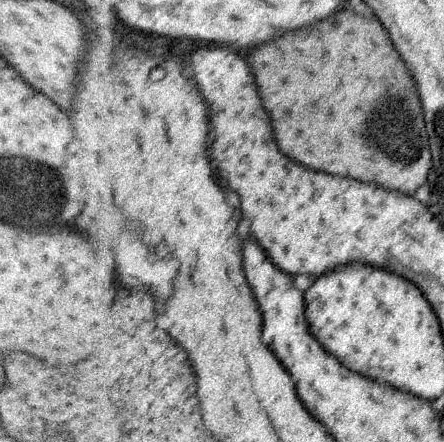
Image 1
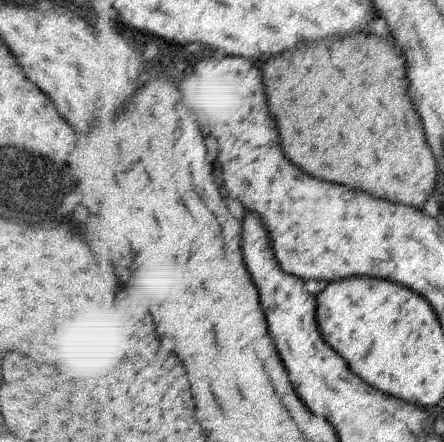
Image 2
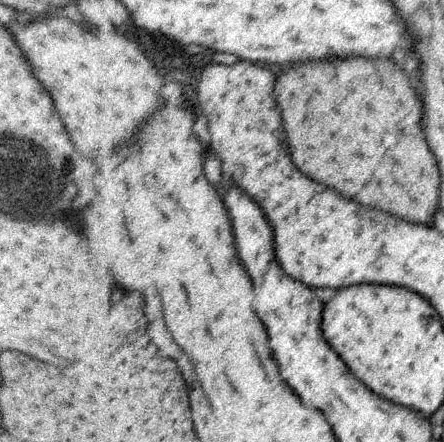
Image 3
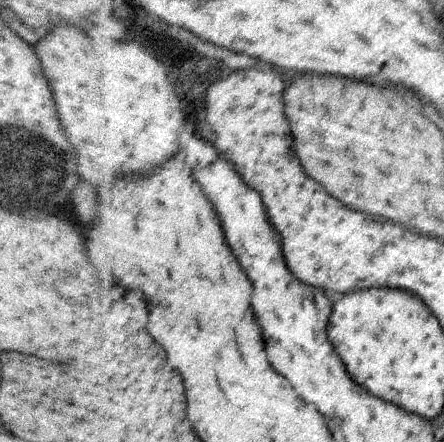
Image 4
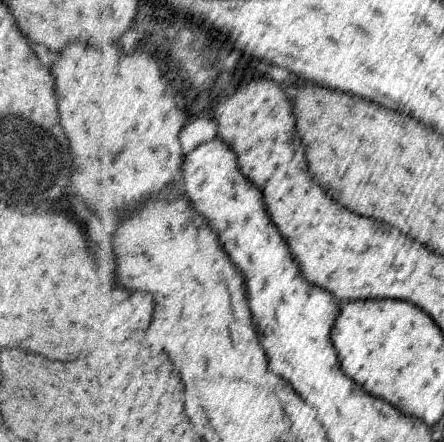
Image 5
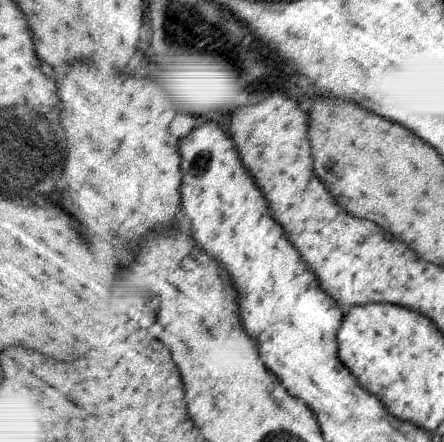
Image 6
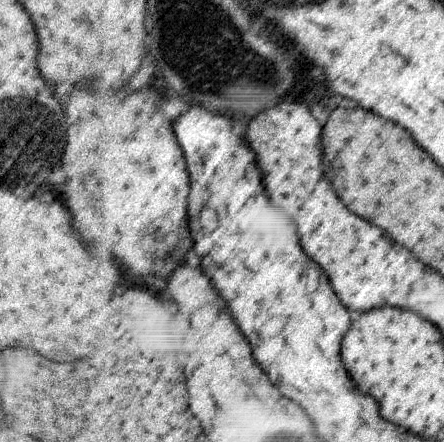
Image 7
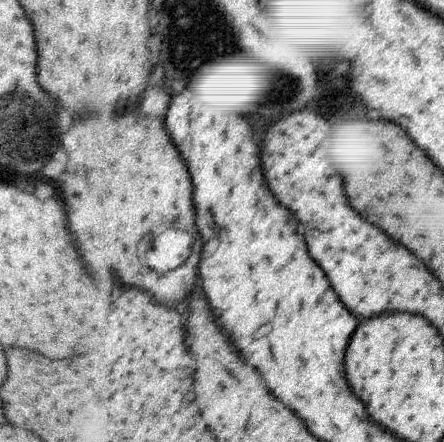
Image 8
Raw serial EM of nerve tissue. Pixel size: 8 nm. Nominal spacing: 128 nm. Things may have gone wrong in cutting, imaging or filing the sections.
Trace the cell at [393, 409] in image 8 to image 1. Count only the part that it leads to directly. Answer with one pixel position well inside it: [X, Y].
[377, 323]

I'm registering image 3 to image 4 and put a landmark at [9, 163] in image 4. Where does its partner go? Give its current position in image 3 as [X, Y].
[9, 163]

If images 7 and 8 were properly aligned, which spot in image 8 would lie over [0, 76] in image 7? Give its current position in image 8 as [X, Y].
[0, 76]

